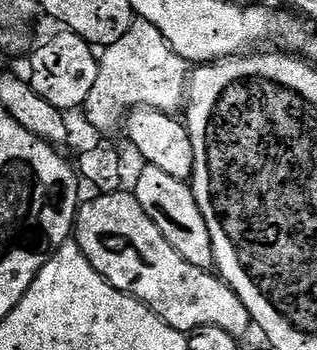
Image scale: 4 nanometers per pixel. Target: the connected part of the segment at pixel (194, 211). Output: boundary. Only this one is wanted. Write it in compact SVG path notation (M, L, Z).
M150 166L142 169L144 172L135 180L133 195L137 202L141 202L141 210L153 218L153 226L161 230L165 242L198 268L208 270L215 268L215 259L213 258L213 238L209 238L209 226L205 226L205 218L201 214L201 206L197 206L197 198L193 194L190 183L186 180L172 178L165 174L165 170L157 170Z

